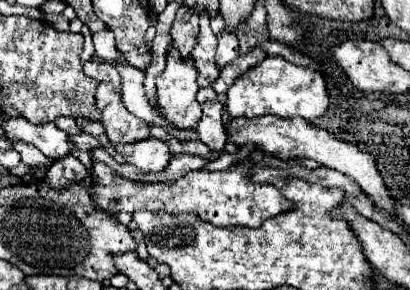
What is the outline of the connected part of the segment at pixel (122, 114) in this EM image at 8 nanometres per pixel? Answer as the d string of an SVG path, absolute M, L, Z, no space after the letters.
M99 83L97 107L101 109L101 123L111 143L135 143L149 137L149 125L125 109L121 95L111 83Z

